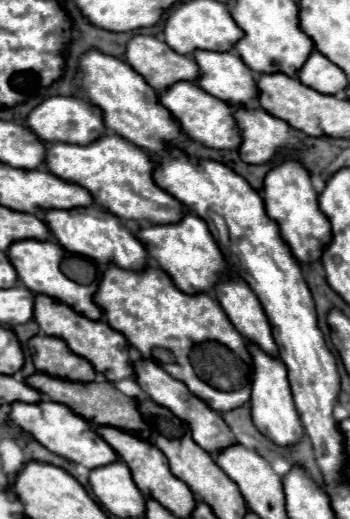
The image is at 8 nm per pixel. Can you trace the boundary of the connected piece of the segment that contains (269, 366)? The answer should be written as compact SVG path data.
M250 345L250 353L252 353L252 359L254 359L252 399L250 399L254 425L258 427L258 431L264 437L268 437L276 445L282 445L282 447L296 445L302 439L304 429L302 429L300 417L296 413L294 401L292 401L292 391L290 391L290 385L288 385L288 371L286 371L284 363L280 363L280 359L270 357L262 349L258 349L256 345Z

